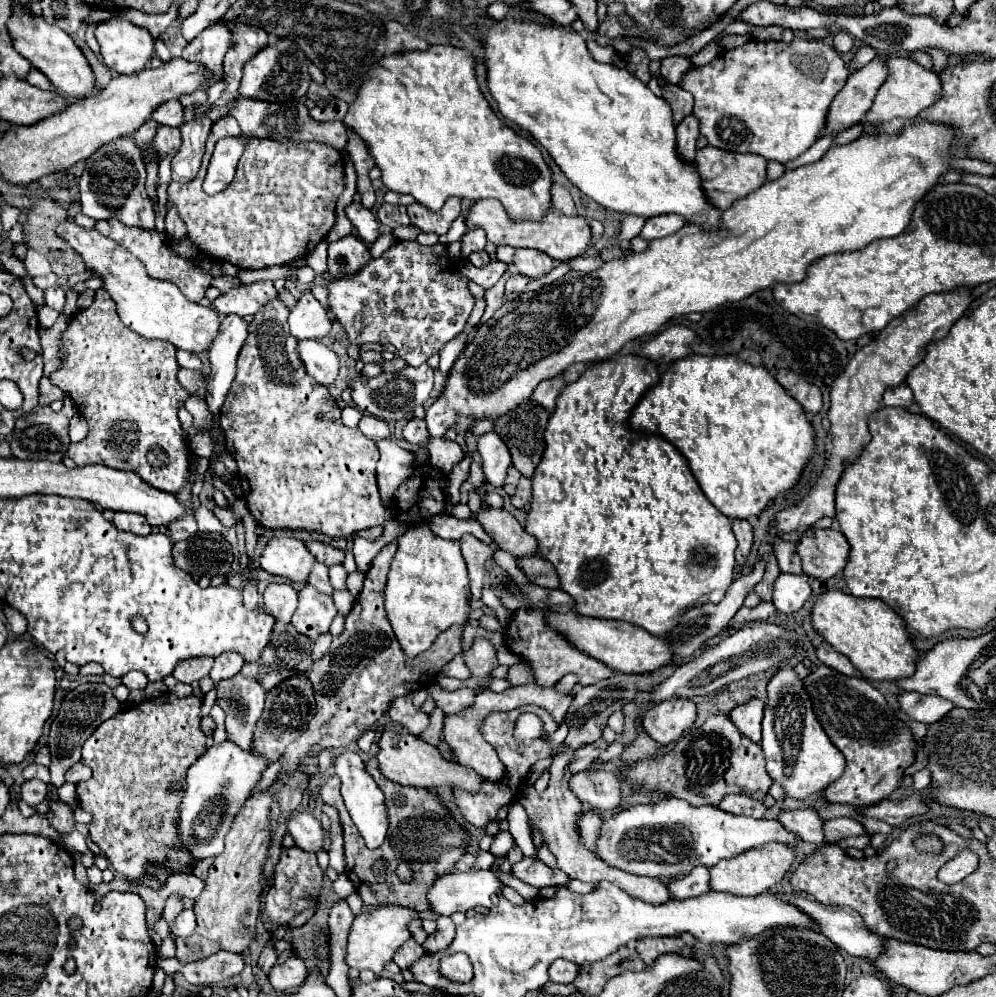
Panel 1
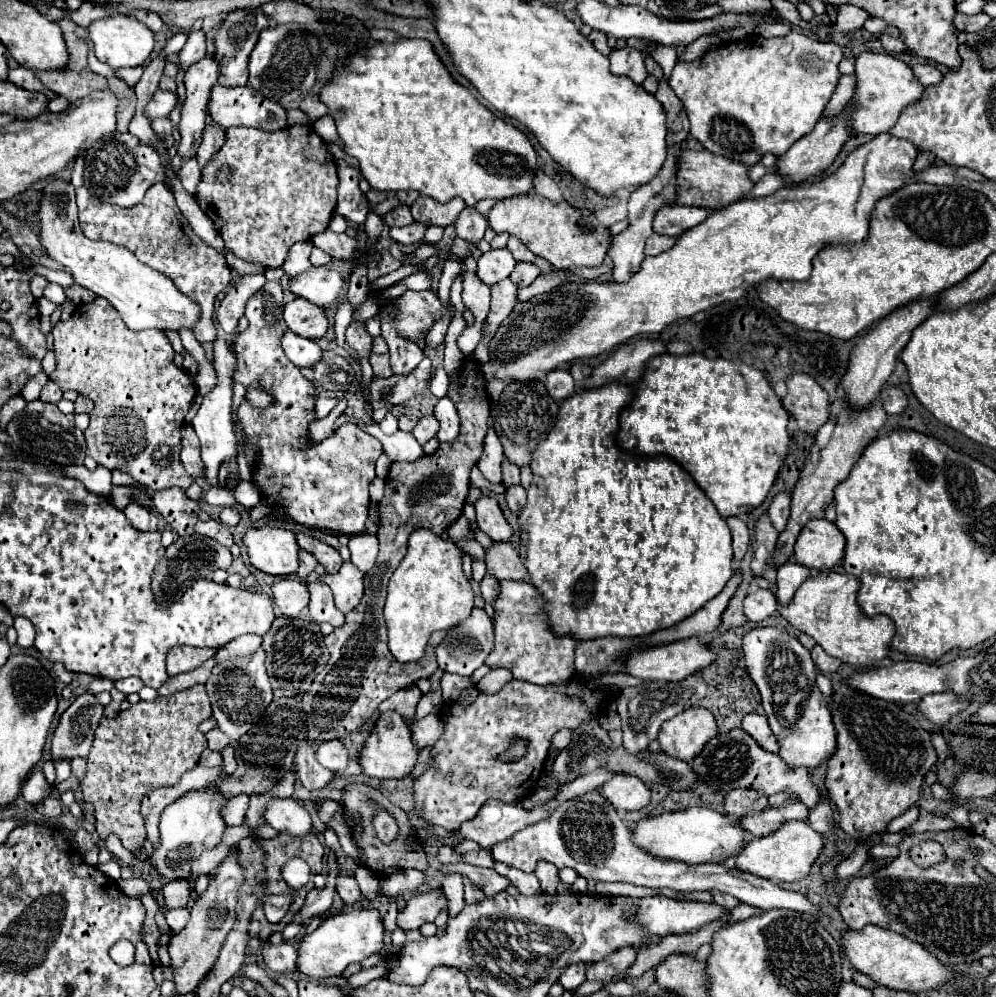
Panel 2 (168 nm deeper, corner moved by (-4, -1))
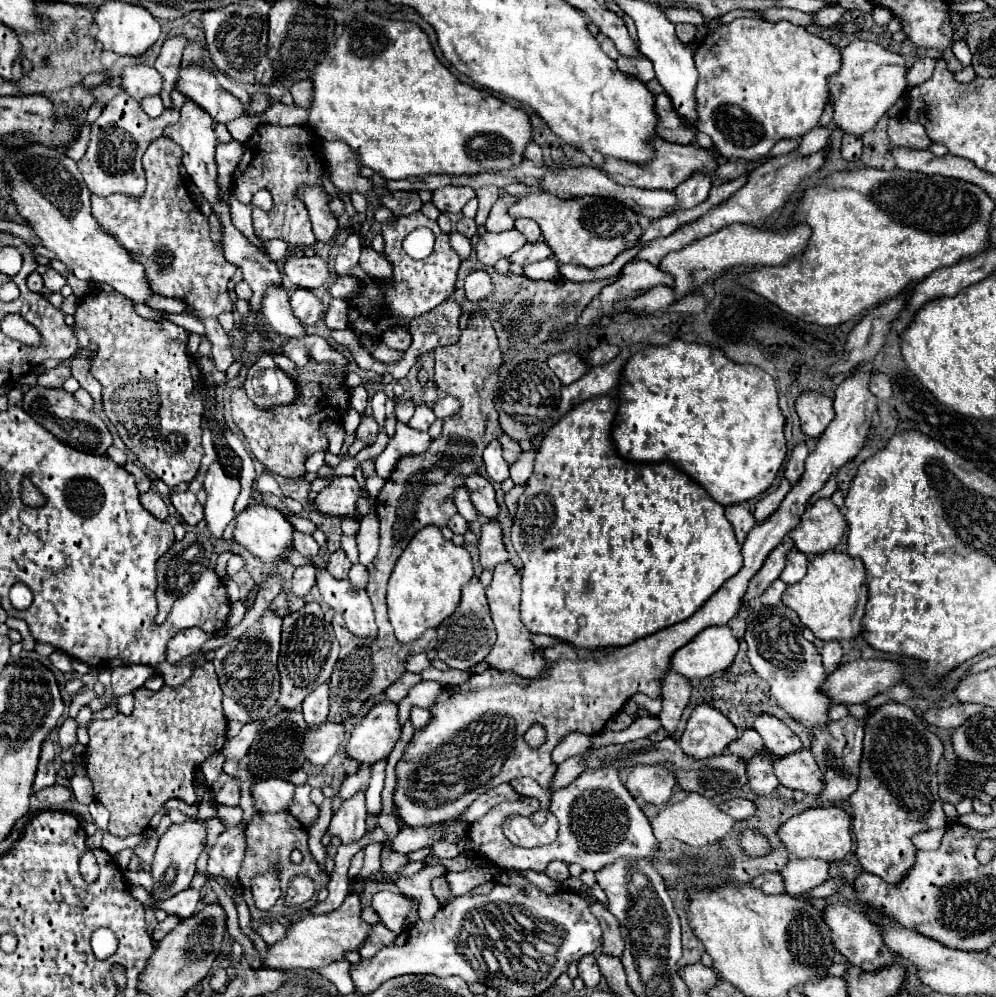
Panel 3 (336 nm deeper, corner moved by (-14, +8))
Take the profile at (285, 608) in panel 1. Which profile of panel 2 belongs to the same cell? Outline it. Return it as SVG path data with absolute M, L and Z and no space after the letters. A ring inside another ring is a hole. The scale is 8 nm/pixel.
M282 579L272 585L274 605L286 617L298 617L308 605L308 589L300 579Z

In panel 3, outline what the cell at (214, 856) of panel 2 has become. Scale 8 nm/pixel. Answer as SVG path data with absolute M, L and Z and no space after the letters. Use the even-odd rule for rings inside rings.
M220 806L218 808L218 816L222 818L222 822L226 824L226 828L232 828L232 826L238 826L242 822L242 810L236 806Z

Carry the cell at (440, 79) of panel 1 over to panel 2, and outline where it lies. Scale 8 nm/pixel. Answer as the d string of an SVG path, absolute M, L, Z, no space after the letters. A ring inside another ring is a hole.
M400 39L398 43L374 43L368 49L364 49L362 53L356 53L354 57L350 57L350 63L340 69L320 91L320 99L328 105L328 115L334 117L336 121L336 129L340 139L346 145L346 153L356 157L360 161L360 173L364 175L364 179L378 191L418 191L426 197L432 197L438 203L450 201L454 197L462 197L466 201L468 207L472 207L476 201L480 199L508 199L508 197L516 197L516 195L528 195L534 191L534 179L538 173L538 155L534 151L534 147L530 145L528 137L516 129L514 125L502 121L500 117L496 117L490 109L486 109L466 87L462 87L460 83L456 83L450 75L450 71L446 69L446 65L442 63L442 59L436 55L434 47L430 41L424 39ZM338 109L344 109L344 115L338 115Z

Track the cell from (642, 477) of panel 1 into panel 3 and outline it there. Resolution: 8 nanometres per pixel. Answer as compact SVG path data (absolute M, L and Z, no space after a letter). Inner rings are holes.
M598 396L586 400L572 408L566 416L560 418L556 426L544 436L540 450L536 454L534 474L530 476L524 494L518 498L518 510L512 524L512 544L522 560L522 604L520 614L524 626L532 634L546 634L558 638L570 646L598 650L598 648L620 648L628 646L640 638L646 638L662 628L678 624L690 618L730 576L740 572L742 568L742 554L740 544L736 542L732 524L724 518L724 508L716 504L702 486L698 486L692 478L684 472L674 468L668 462L660 464L640 464L640 462L626 462L622 460L610 440L610 428L616 414L616 398L614 396Z

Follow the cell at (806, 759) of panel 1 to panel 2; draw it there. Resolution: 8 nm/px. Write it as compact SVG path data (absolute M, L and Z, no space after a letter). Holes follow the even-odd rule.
M776 627L752 629L748 635L744 635L742 649L744 649L748 673L756 681L756 687L762 693L762 705L764 705L770 729L780 743L778 755L786 761L786 765L806 767L808 771L814 771L820 765L826 765L836 749L836 731L832 725L830 711L826 707L826 697L822 695L822 691L816 685L816 665L810 657L810 651L804 649L804 645L796 637L792 637L788 631L776 629Z

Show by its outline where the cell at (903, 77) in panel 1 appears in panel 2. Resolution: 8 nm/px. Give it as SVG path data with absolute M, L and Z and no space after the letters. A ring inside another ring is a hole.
M860 53L856 57L854 73L858 77L856 93L852 97L856 109L850 115L850 123L858 133L888 133L896 125L902 109L906 109L906 105L914 105L914 101L920 101L922 93L926 93L926 87L916 79L910 65L890 53Z

